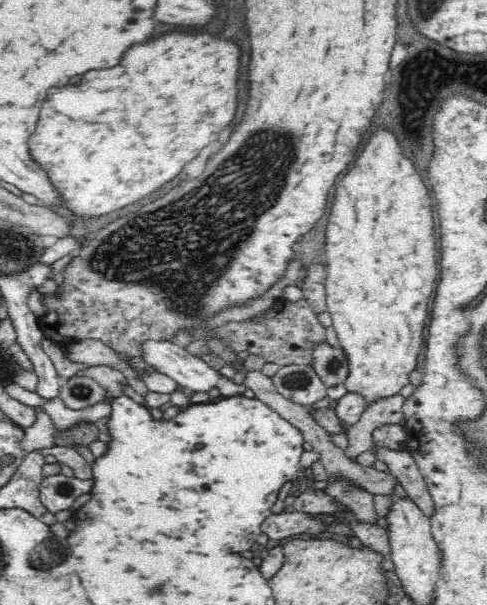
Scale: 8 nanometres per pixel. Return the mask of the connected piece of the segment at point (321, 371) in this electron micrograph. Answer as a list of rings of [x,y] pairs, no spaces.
[[[318,341],[311,346],[311,366],[324,382],[325,387],[344,384],[349,374],[347,353],[341,344],[332,346]]]

